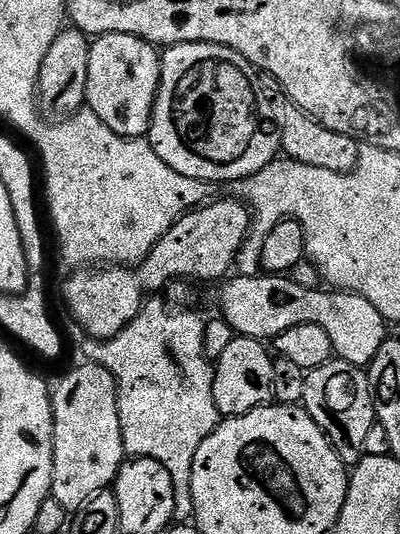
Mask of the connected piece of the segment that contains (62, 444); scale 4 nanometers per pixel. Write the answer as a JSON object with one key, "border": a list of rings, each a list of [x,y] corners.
{"border":[[[82,362],[82,367],[69,371],[55,387],[53,401],[53,493],[52,498],[70,513],[77,511],[102,491],[112,488],[122,463],[126,462],[123,433],[119,425],[117,382],[112,373],[97,363]]]}

